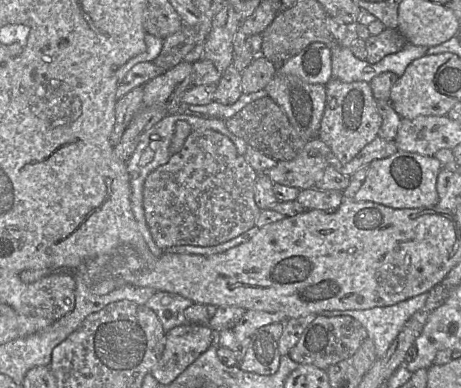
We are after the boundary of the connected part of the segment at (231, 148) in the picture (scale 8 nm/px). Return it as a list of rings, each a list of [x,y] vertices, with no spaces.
[[[193,130],[186,138],[181,150],[172,155],[168,162],[152,171],[145,179],[143,186],[143,207],[145,219],[155,244],[164,252],[171,247],[181,245],[215,246],[229,241],[255,226],[261,209],[257,206],[254,198],[254,186],[258,173],[247,163],[245,157],[240,155],[235,144],[225,135],[214,130]]]

